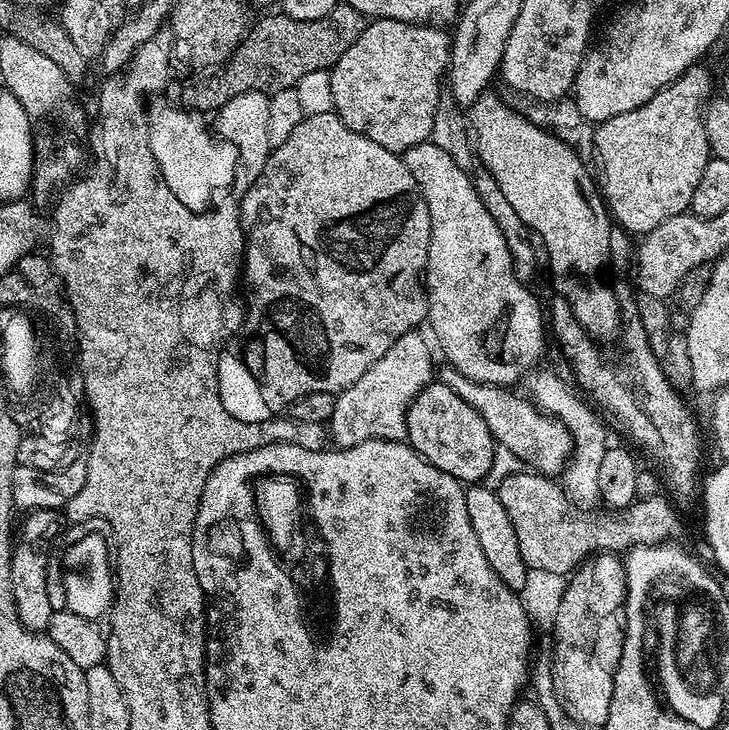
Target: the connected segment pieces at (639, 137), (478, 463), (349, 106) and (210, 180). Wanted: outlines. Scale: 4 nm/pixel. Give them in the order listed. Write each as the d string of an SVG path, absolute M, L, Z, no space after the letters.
M700 62L690 65L683 76L658 90L638 110L626 110L626 114L595 125L600 194L611 219L629 234L654 230L666 218L685 215L691 209L694 189L710 159L704 106L713 95L712 72L704 66Z
M431 382L414 398L408 408L408 437L407 443L411 444L426 462L438 466L455 480L472 486L483 481L484 475L490 470L497 450L496 439L490 434L490 426L450 386L439 382Z
M373 19L366 24L358 40L330 69L330 90L334 94L336 115L350 130L397 154L410 150L410 146L425 143L431 137L434 114L440 105L442 77L448 70L449 51L450 36L443 27Z
M168 102L148 108L150 154L154 154L154 162L158 162L158 170L174 198L191 212L205 211L217 199L216 192L231 189L236 179L236 148L233 144L221 143L213 129L204 125L204 120L201 113L173 107Z

